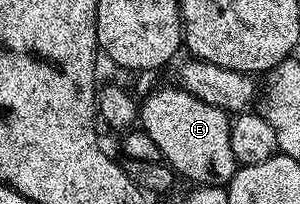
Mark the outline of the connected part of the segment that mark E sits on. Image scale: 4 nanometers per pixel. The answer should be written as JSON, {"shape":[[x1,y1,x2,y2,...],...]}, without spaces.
{"shape":[[179,85,164,86,148,94,138,106,139,125,158,144,161,159,167,162,181,179,189,178,192,184,201,186,224,186,238,168,234,151,230,148,229,115,198,100]]}

